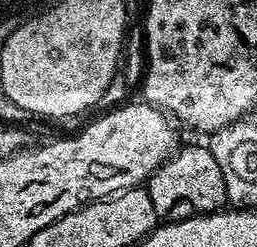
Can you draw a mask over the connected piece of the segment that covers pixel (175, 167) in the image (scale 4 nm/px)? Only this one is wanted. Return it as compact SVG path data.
M204 143L188 145L185 149L184 146L177 148L168 160L149 175L146 188L157 218L164 223L215 213L225 208L228 200L222 170Z

